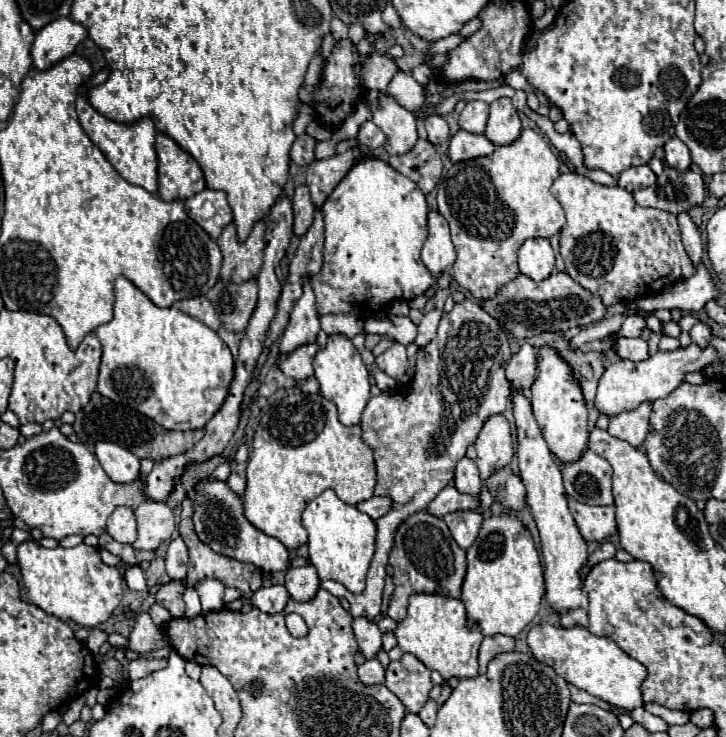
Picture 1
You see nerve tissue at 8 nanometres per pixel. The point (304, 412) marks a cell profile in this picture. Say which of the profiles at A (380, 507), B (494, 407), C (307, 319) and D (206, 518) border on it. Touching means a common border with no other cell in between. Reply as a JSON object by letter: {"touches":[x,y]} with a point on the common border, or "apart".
{"A":{"touches":[364,500]},"B":{"touches":[373,456]},"C":"apart","D":{"touches":[260,529]}}

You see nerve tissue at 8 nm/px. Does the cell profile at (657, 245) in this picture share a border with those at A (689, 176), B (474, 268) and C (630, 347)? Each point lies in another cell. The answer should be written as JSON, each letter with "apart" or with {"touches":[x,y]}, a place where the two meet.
{"A":{"touches":[652,207]},"B":{"touches":[558,203]},"C":"apart"}

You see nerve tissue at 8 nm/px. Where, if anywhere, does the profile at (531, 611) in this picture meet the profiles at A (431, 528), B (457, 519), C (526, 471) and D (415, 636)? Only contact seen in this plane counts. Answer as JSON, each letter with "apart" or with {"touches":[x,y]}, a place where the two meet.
{"A":{"touches":[464,574]},"B":{"touches":[477,535]},"C":{"touches":[544,584]},"D":{"touches":[466,619]}}

